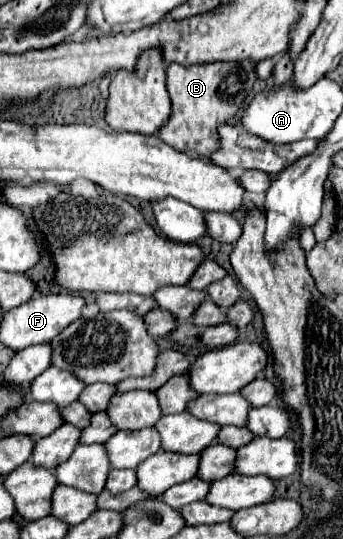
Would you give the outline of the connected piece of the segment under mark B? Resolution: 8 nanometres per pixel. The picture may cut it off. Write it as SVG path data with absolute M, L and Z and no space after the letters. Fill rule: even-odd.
M252 59L236 61L214 61L214 63L196 63L184 67L180 63L170 63L166 67L166 85L172 99L172 113L168 121L160 127L160 137L164 143L170 143L178 151L194 149L200 157L210 155L218 149L218 125L232 119L252 91L258 75L256 63Z

